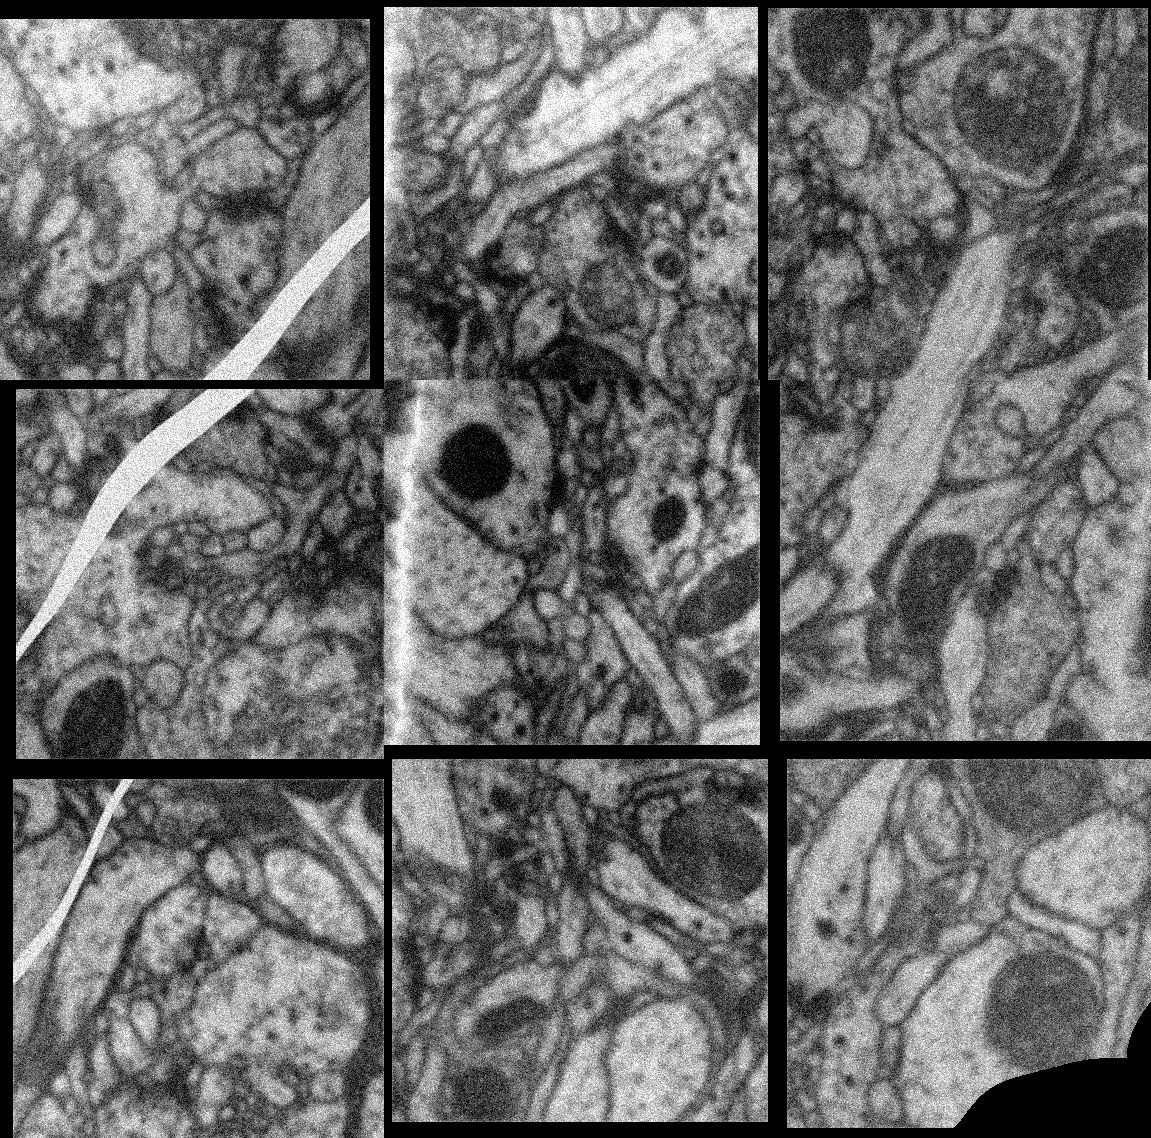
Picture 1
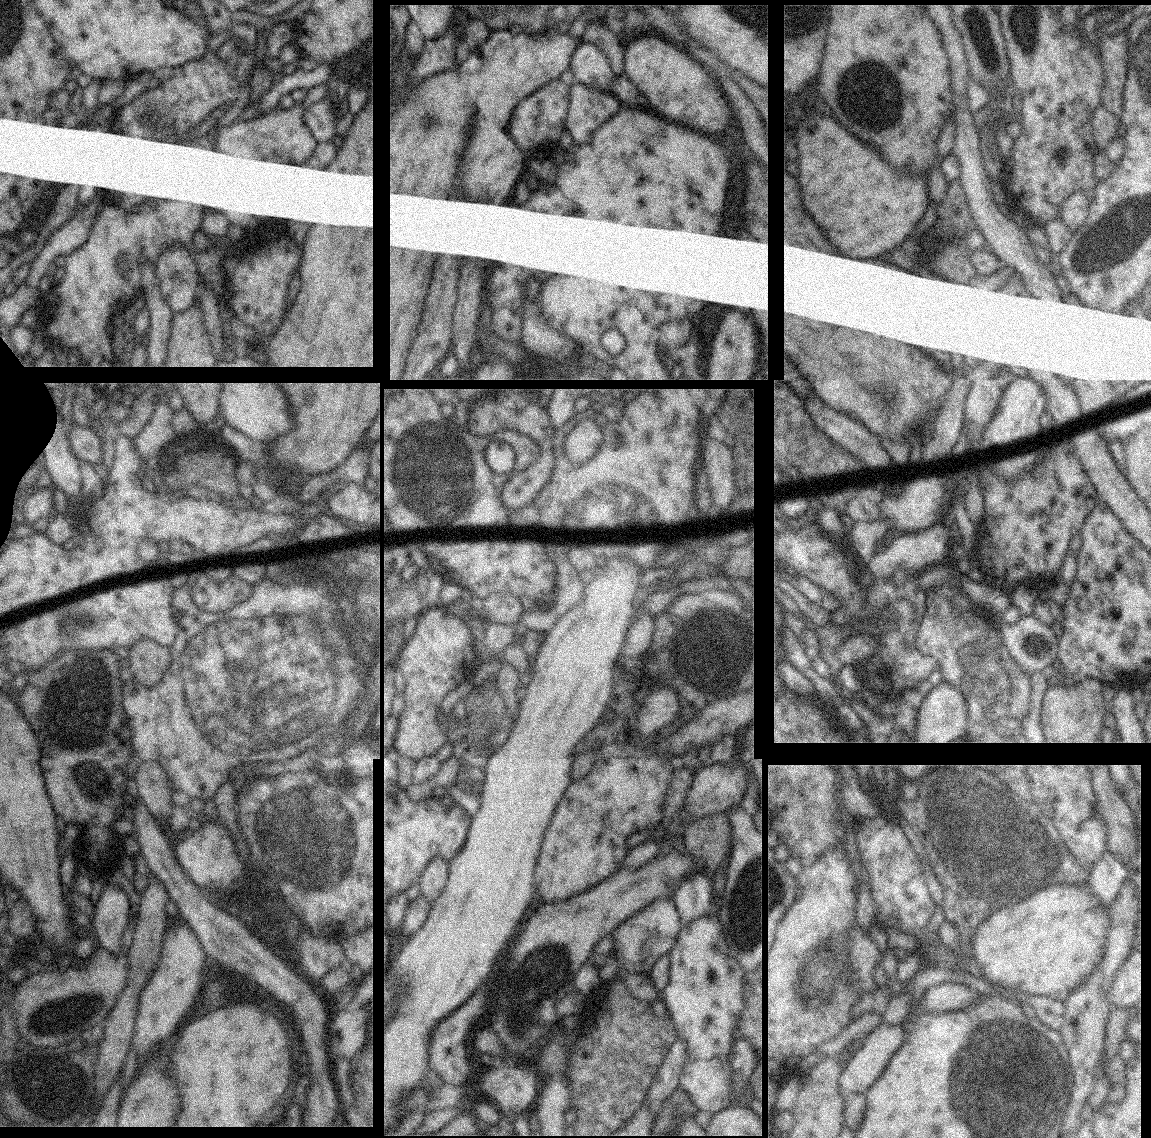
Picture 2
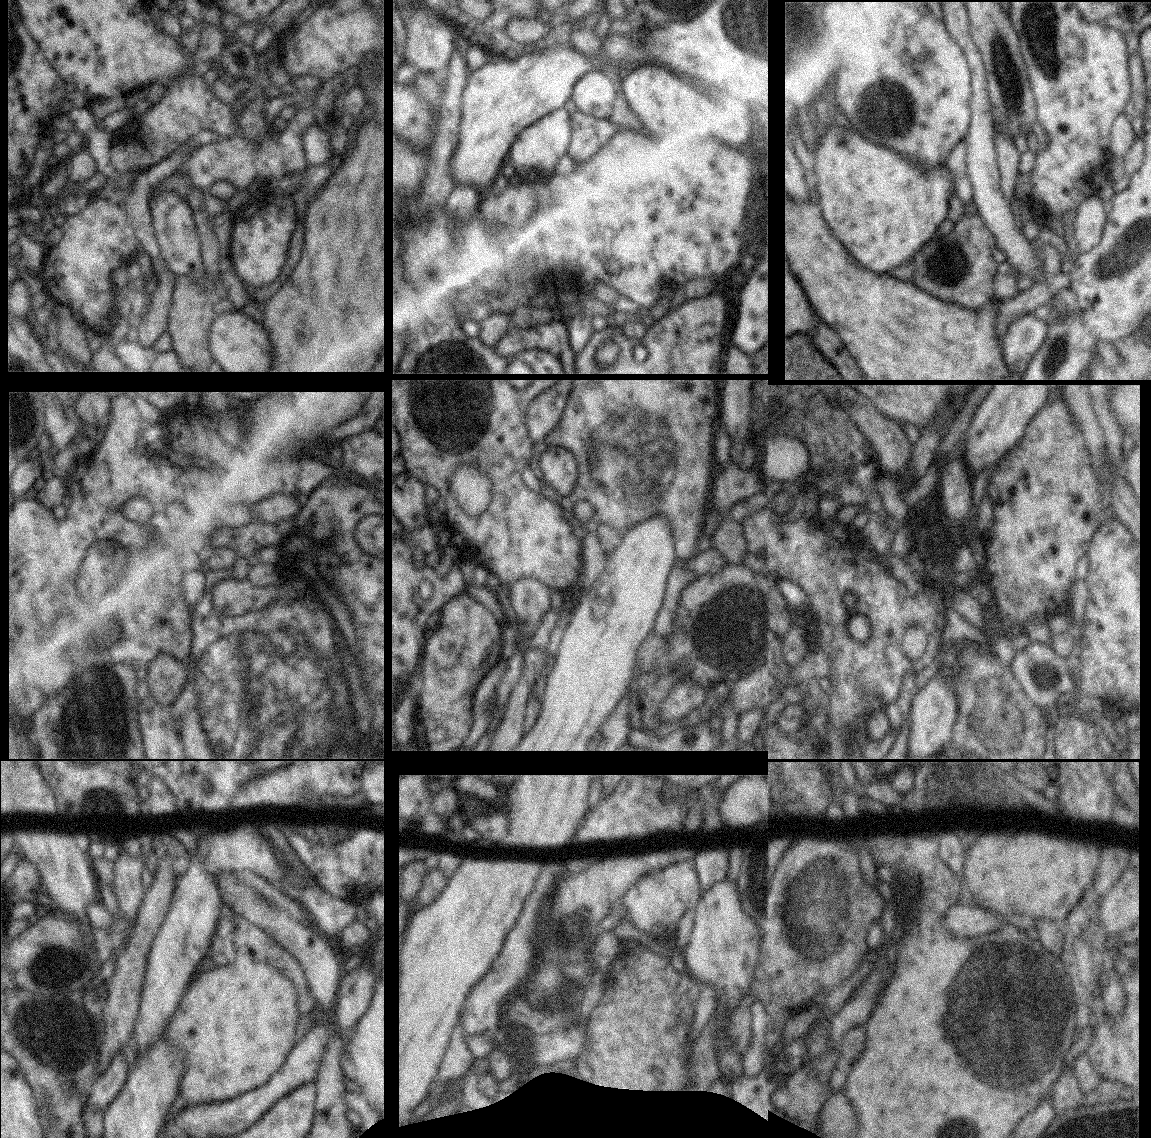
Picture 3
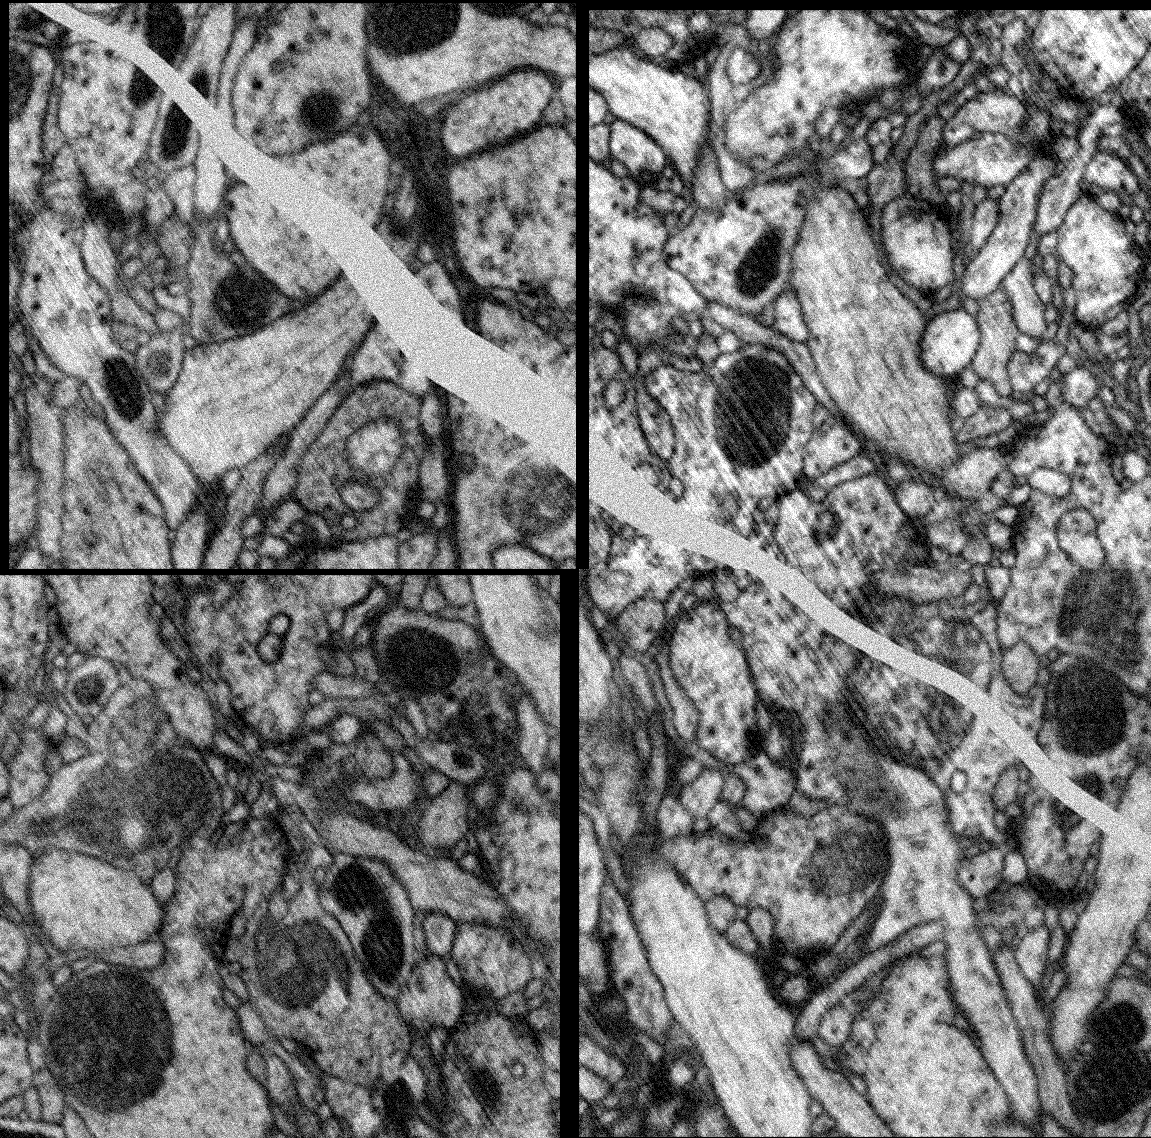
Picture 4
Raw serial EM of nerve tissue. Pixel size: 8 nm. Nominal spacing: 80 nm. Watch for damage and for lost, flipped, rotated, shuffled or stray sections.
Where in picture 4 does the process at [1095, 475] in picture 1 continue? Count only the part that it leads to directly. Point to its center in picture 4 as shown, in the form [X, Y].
[438, 933]

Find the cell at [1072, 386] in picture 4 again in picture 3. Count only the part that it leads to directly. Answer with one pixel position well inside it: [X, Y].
[94, 409]

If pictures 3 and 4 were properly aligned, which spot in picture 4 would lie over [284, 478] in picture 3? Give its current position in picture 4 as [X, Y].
[918, 470]

